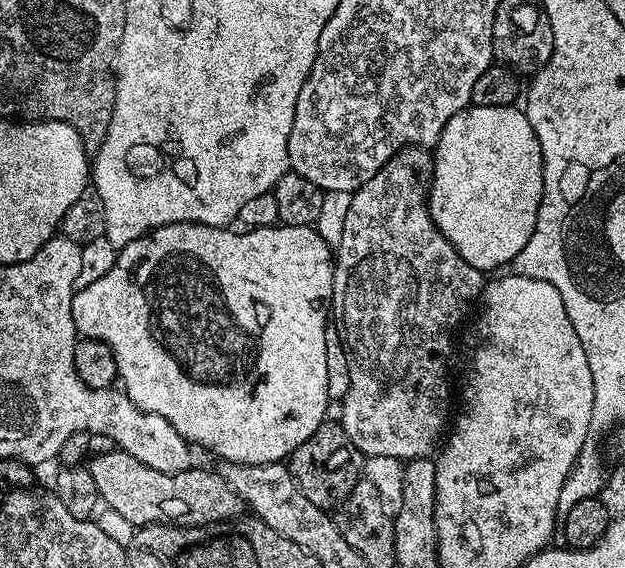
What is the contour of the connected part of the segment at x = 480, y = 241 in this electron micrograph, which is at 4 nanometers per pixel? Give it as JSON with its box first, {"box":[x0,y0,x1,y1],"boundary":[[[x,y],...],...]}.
{"box":[427,104,543,272],"boundary":[[[470,104],[447,120],[431,150],[431,177],[427,182],[429,215],[439,232],[447,236],[455,252],[459,252],[471,268],[493,272],[489,270],[496,266],[508,267],[513,258],[523,252],[523,244],[527,244],[527,240],[531,240],[531,232],[535,232],[542,196],[543,156],[535,128],[531,128],[531,120],[527,120],[524,109],[513,104]]]}

